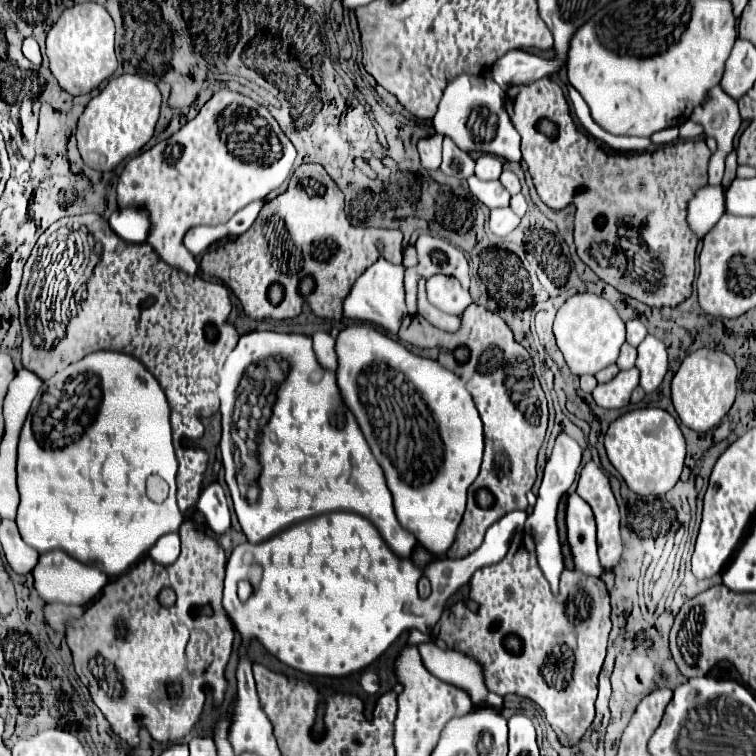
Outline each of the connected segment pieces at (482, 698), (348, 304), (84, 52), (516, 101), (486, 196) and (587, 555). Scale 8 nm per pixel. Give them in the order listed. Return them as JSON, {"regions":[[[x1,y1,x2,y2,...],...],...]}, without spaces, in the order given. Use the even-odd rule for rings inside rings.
{"regions":[[[434,642,418,644,418,650,428,672,446,684,466,690,474,706,487,703,496,709,503,708,504,699,486,688,484,666,476,658,462,654,460,650,442,650]],[[380,258,376,264,372,264,362,276,356,278,352,284,348,296,344,298,344,316,352,320,372,322,376,326,382,326,390,334,398,334,402,318,408,314,404,304,404,268,386,262]],[[96,2,66,8,46,36,46,54,54,78,68,94,88,94,100,86,118,66,114,52,114,20,106,8]],[[540,78,532,84,514,85,508,89,506,96,506,111,522,136,522,160,528,164,528,172,534,180,538,196,554,210,560,210,568,204,576,204,578,208,574,242,580,260,590,266,606,284,630,298,636,298,638,302,656,308,674,308,684,302,692,294,698,246,698,236,686,222,686,210,694,192,708,184,706,168,712,152,708,150,706,142,676,142,656,152,642,154,608,152,594,138,578,130,570,116,570,104,554,80],[542,118,548,118,558,126,556,138,542,136,536,130,536,122],[598,216,606,216,606,226,596,226]],[[470,176,468,186,470,186,470,192,472,194,476,192,478,200,484,202,488,208,502,208,502,206,508,206,508,202,510,202,510,194,500,184,500,180,484,182,484,180,476,178,476,176]],[[570,494,566,508,566,526,568,526,568,544,574,560,574,568,586,576,600,578,604,568,600,566,596,552,596,524,590,506]]]}

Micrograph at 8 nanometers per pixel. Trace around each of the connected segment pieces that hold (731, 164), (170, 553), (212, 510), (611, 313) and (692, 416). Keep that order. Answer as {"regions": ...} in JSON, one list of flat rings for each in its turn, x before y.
{"regions":[[[734,149,726,158,725,173,722,179,722,186,724,188,728,188,732,180,736,178,737,167,737,152]],[[170,532,170,534,164,534,150,550,150,556,154,562,158,564,172,564,180,554,180,536,178,532]],[[212,482,204,492,200,494,200,500,196,504,196,510,204,514,210,530,214,534,224,534,230,528,230,510,226,502,224,488,218,482]],[[584,292,568,298,562,304,554,320,554,336,560,352,566,358,566,364,576,376,596,374,616,362,620,346,624,344,624,322,606,298]],[[700,348,688,354,672,378,672,402,682,424,694,432,708,432,716,428,734,404,736,380,736,364,726,352]]]}

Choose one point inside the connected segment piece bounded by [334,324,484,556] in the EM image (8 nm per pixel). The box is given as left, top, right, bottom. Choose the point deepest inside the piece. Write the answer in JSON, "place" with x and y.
{"place":[418,419]}

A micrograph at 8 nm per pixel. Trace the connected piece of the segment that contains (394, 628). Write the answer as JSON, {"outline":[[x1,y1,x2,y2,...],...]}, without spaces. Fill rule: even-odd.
{"outline":[[514,510,490,526,482,546,476,552,460,560,433,560,422,569,416,568,410,558,398,558,386,546,370,520,354,512,322,514,286,528,266,542,244,542,234,546,226,564,224,608,228,610,242,638,258,638,264,648,280,662,286,662,286,666,314,676,348,676,372,664,404,630,418,628,420,632,430,634,444,610,446,600,462,584,466,584,478,568,496,564,504,558,514,534,524,528,524,522,526,512],[420,576,430,580,432,592,428,598,418,596,416,584],[240,580,248,580,252,584,252,596,246,602,234,598,236,584]]}

